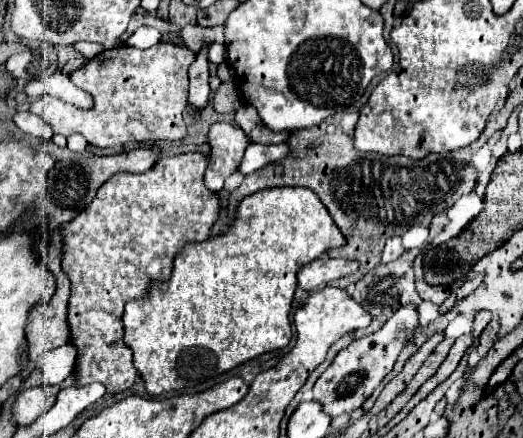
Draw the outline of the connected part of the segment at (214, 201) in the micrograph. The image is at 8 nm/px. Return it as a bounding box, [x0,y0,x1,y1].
[63,153,221,393]

